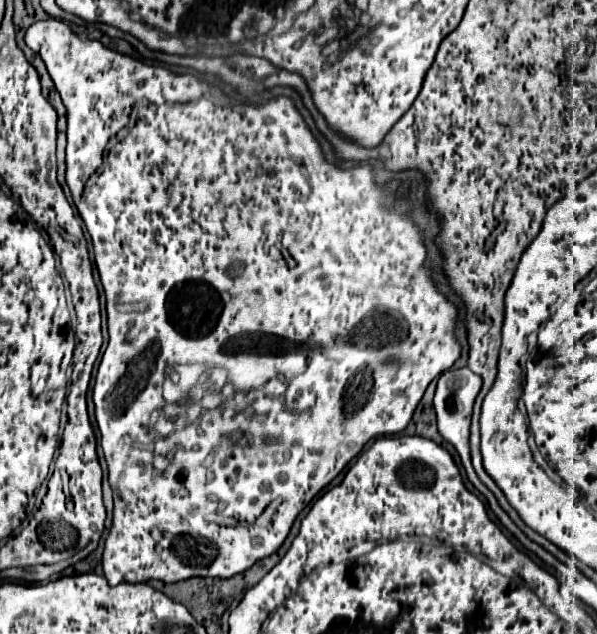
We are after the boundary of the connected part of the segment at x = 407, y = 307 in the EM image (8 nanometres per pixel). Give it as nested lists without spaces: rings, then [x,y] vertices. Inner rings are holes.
[[[59,19],[33,23],[25,31],[25,43],[45,61],[47,71],[55,81],[55,87],[61,93],[63,105],[67,109],[67,185],[71,189],[73,203],[91,235],[94,262],[99,269],[101,285],[107,297],[109,345],[101,359],[93,387],[95,415],[101,431],[101,447],[109,467],[109,483],[113,489],[115,505],[113,527],[103,551],[103,573],[111,585],[119,585],[121,581],[147,583],[151,579],[177,583],[189,577],[233,577],[239,571],[247,571],[255,561],[273,555],[289,535],[295,517],[325,485],[329,485],[333,477],[345,469],[353,457],[361,453],[361,449],[371,439],[403,431],[411,421],[427,385],[443,371],[447,371],[461,355],[461,347],[453,335],[457,309],[441,293],[437,293],[435,285],[429,283],[429,277],[425,275],[425,245],[421,231],[410,217],[416,204],[416,195],[414,191],[409,191],[403,198],[396,198],[395,192],[402,187],[402,182],[393,179],[385,185],[377,184],[373,168],[368,164],[354,164],[343,171],[327,163],[303,117],[287,97],[273,99],[267,105],[237,103],[235,107],[235,101],[225,97],[217,87],[207,85],[193,75],[175,75],[165,67],[143,65],[127,55],[103,47],[99,41],[79,39]],[[137,99],[147,99],[149,105],[139,113],[139,123],[133,127],[133,131],[129,131],[129,137],[111,149],[107,165],[103,165],[103,149],[107,141],[115,137],[121,127],[125,127],[131,107]],[[99,175],[111,175],[115,179],[121,177],[121,187],[131,187],[131,199],[125,201],[125,197],[117,197],[117,201],[107,201],[107,191],[99,189],[107,185],[107,181],[103,181],[105,177]],[[139,301],[147,301],[147,309],[123,309],[125,305],[135,305]],[[185,303],[193,305],[193,313],[189,317],[181,315],[181,307]],[[169,363],[205,363],[207,371],[213,371],[213,383],[203,395],[197,395],[195,401],[185,403],[183,417],[187,435],[181,435],[179,447],[169,449],[173,451],[169,453],[169,467],[153,467],[155,445],[151,435],[151,421],[153,413],[163,409],[161,371]]]

